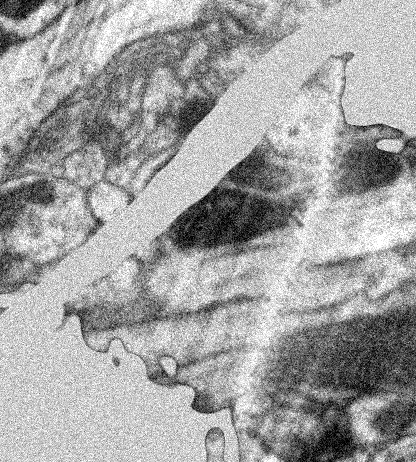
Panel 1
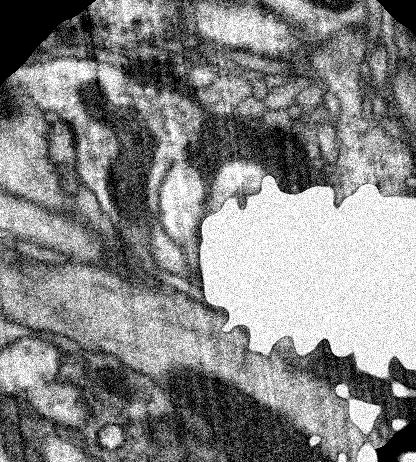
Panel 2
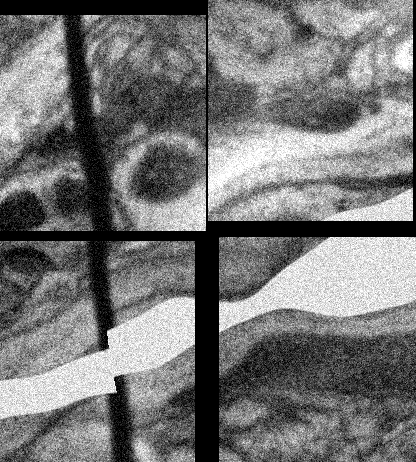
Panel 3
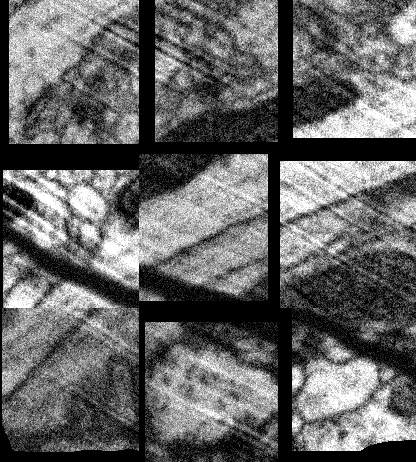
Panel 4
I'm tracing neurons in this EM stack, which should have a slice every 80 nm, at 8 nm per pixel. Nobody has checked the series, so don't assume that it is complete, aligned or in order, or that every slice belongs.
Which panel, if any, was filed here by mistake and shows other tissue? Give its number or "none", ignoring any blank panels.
none

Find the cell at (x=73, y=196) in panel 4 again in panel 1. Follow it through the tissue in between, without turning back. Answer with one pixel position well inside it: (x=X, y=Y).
(x=110, y=204)

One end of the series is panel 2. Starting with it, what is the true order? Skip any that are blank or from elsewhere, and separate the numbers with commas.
2, 3, 1, 4

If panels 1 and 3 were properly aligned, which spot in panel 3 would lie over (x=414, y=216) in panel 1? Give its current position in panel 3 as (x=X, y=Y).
(x=371, y=160)

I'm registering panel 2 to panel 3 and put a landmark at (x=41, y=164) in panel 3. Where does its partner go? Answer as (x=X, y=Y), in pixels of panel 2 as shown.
(x=137, y=76)

